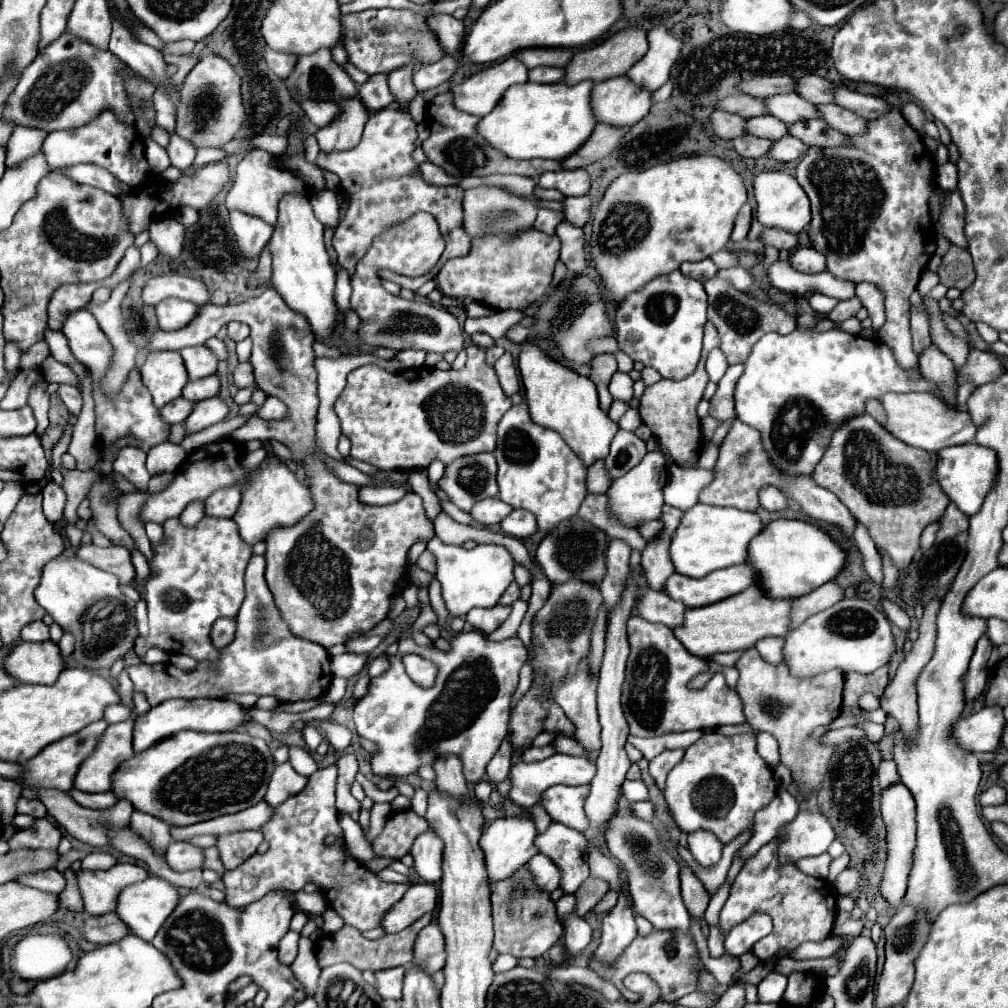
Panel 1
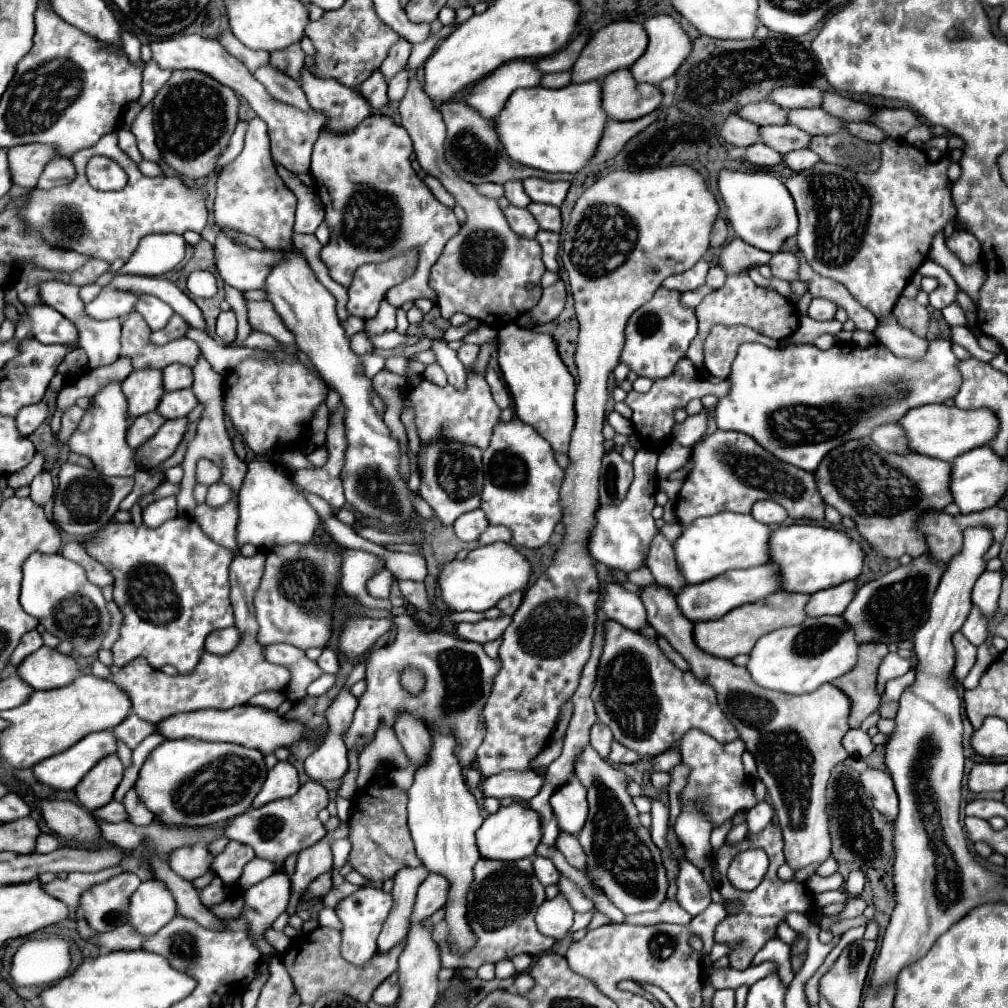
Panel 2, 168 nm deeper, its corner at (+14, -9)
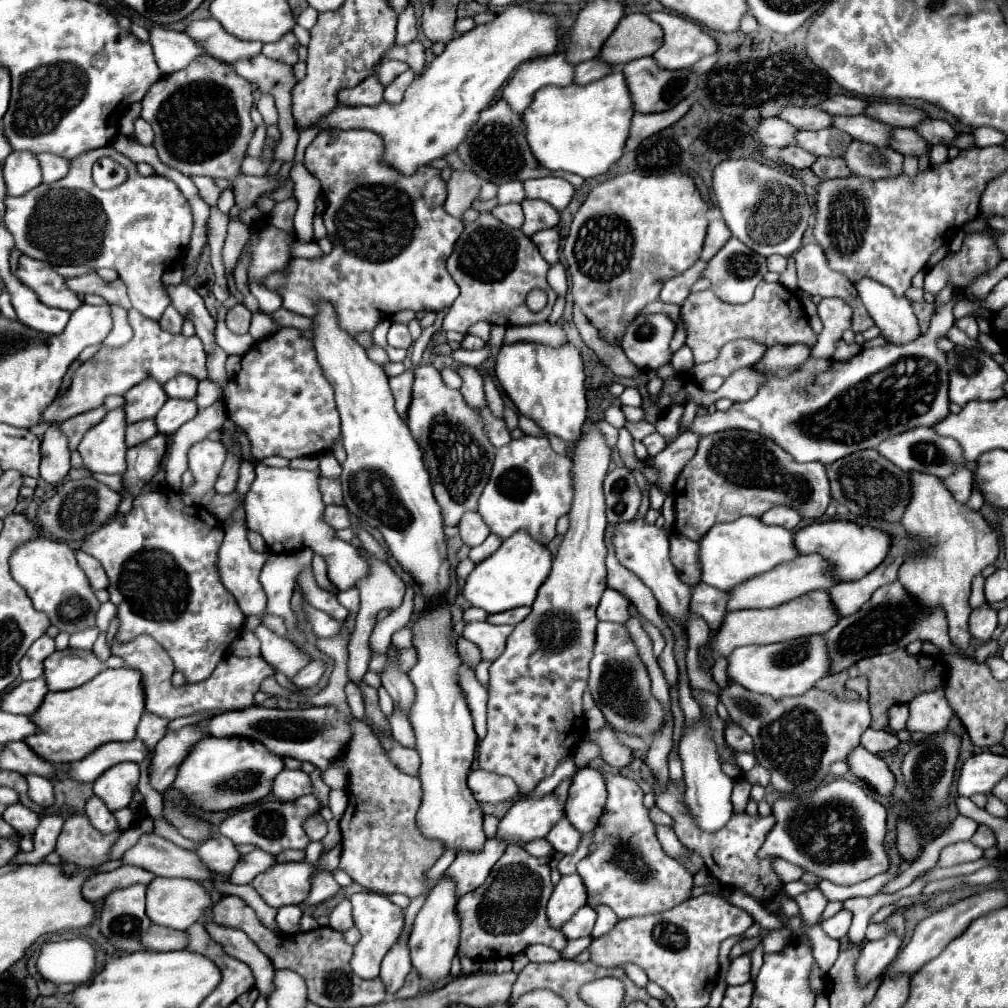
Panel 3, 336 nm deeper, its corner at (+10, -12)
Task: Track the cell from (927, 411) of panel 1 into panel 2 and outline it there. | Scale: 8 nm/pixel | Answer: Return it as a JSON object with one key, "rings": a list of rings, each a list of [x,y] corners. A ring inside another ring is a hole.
{"rings":[[[946,405],[914,407],[898,423],[904,429],[904,437],[908,441],[908,447],[914,453],[936,457],[942,461],[952,461],[954,457],[958,457],[974,447],[986,445],[992,437],[996,437],[996,429],[998,429],[996,415],[988,409],[962,411],[956,407],[946,407]]]}

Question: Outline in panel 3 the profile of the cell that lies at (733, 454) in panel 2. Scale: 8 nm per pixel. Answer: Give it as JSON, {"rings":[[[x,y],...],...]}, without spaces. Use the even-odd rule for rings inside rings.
{"rings":[[[722,430],[700,438],[694,458],[674,482],[674,532],[698,542],[718,522],[740,516],[760,518],[772,506],[792,506],[802,518],[816,520],[830,504],[830,482],[822,462],[794,462],[772,440],[746,430]]]}

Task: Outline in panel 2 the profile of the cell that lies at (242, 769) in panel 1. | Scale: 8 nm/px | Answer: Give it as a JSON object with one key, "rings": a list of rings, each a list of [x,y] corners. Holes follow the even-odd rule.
{"rings":[[[168,739],[144,761],[134,789],[158,821],[168,825],[200,827],[234,819],[250,809],[264,777],[264,757],[256,749],[240,747],[236,743]]]}

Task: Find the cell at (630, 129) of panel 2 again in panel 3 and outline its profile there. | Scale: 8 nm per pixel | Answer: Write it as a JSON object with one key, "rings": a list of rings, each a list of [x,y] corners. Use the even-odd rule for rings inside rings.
{"rings":[[[694,96],[684,98],[680,104],[676,104],[676,108],[670,108],[666,112],[658,112],[658,114],[634,114],[632,118],[632,126],[630,126],[630,138],[626,142],[626,150],[634,150],[642,140],[646,140],[648,136],[676,124],[696,102]]]}

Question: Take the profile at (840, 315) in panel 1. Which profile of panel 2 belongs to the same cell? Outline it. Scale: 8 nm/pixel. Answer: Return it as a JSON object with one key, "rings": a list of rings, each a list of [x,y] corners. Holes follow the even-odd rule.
{"rings":[[[800,317],[800,327],[794,331],[792,337],[788,337],[788,343],[814,343],[816,337],[830,333],[836,335],[842,329],[842,323],[832,319],[832,321],[814,321],[810,317]]]}

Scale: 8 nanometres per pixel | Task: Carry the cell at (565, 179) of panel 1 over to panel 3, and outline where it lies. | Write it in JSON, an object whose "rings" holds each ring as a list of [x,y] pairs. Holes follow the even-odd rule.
{"rings":[[[564,178],[528,180],[528,182],[524,182],[524,190],[526,190],[526,198],[544,200],[544,202],[552,204],[558,212],[562,212],[574,196],[572,184],[568,184]]]}

